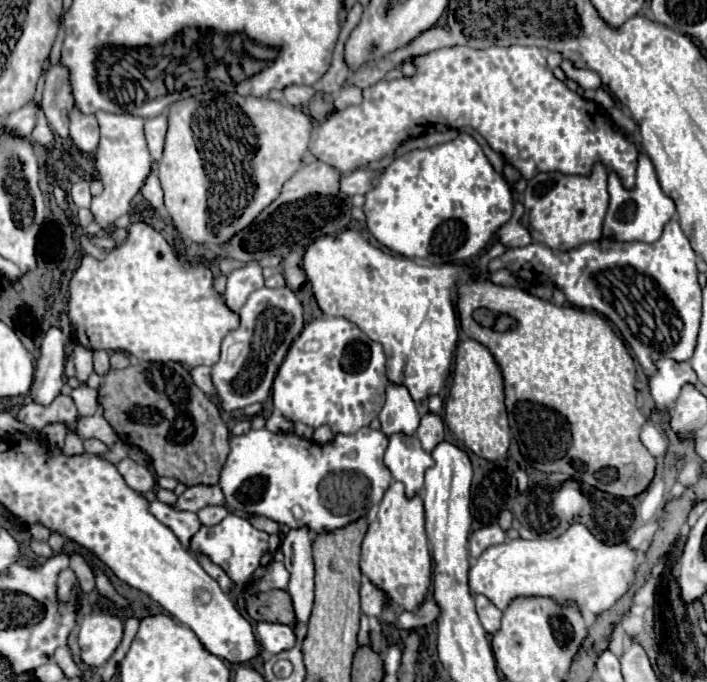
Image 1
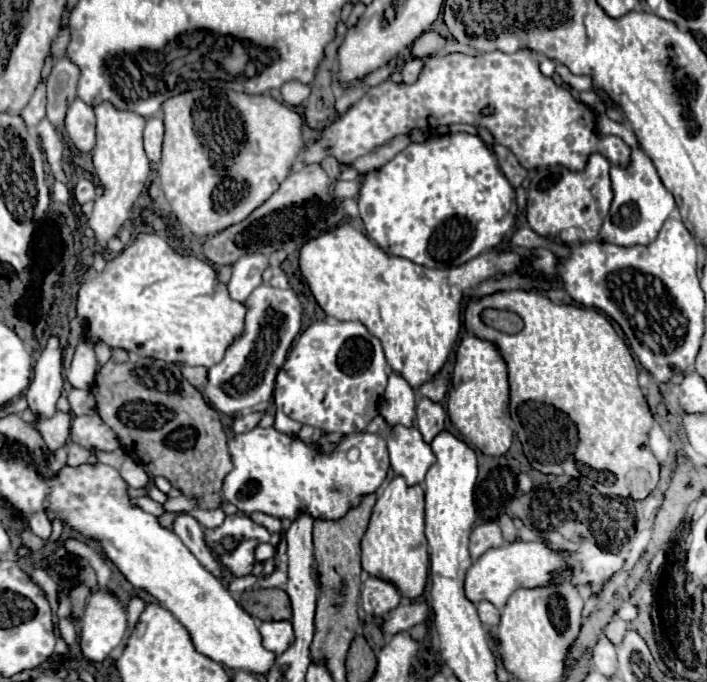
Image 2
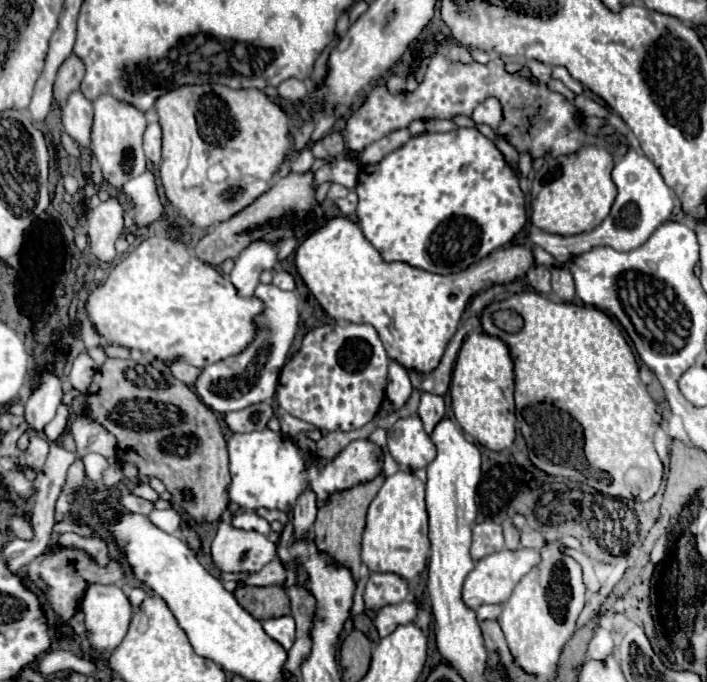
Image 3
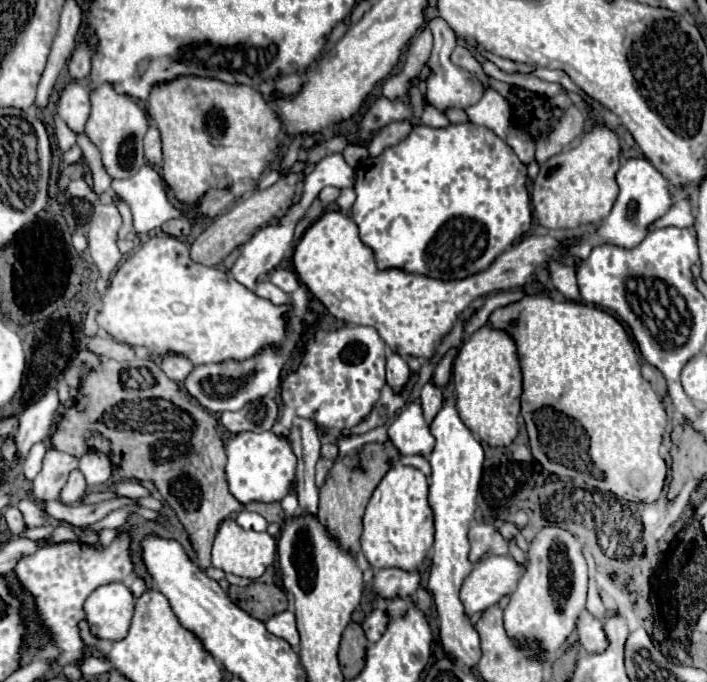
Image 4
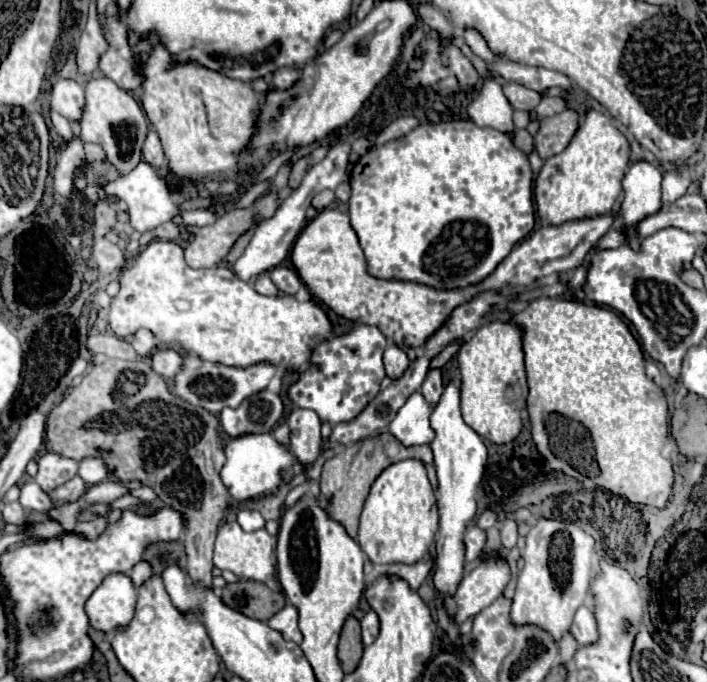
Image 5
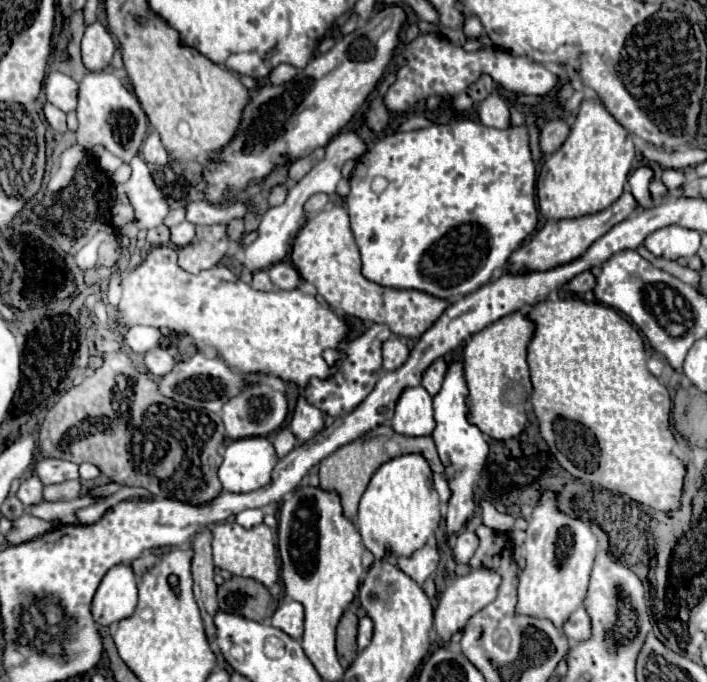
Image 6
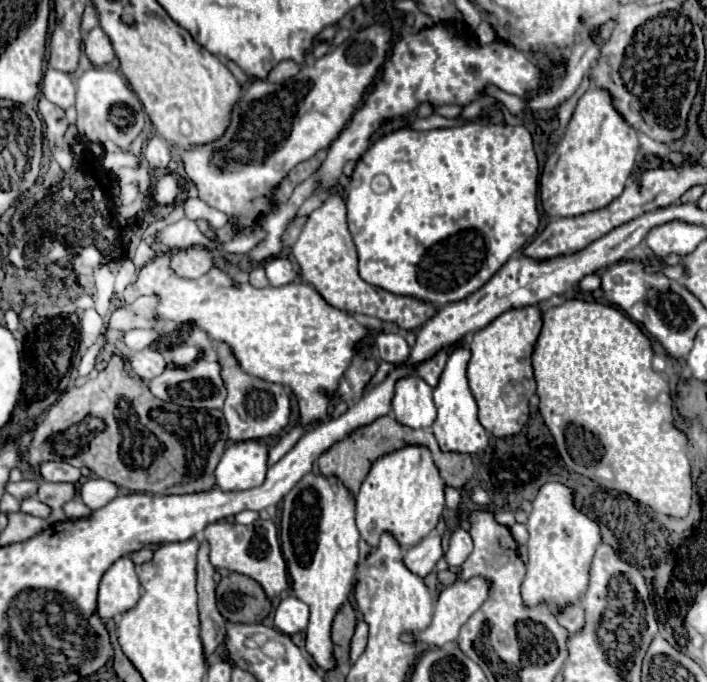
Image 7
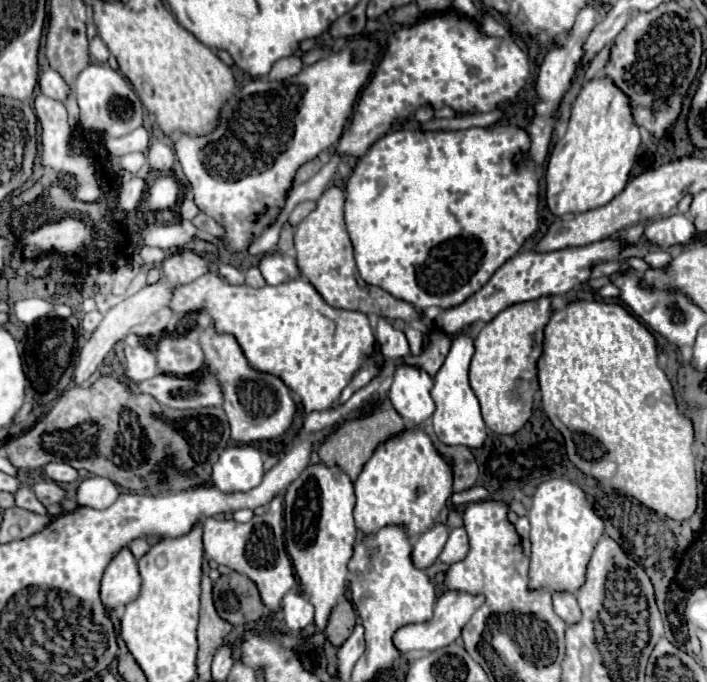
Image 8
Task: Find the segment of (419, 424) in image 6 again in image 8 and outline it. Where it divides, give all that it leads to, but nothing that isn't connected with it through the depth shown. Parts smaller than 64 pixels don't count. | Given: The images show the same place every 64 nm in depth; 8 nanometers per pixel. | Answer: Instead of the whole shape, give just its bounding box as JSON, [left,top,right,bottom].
[388,364,434,424]

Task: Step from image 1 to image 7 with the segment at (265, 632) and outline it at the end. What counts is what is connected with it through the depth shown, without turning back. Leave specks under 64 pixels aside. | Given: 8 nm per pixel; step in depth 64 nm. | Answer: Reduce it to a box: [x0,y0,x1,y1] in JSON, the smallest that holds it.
[274,594,310,634]

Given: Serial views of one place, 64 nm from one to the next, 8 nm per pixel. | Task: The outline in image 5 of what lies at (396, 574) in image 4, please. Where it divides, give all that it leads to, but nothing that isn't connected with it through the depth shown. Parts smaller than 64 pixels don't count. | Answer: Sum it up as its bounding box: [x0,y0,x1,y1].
[386,554,434,590]

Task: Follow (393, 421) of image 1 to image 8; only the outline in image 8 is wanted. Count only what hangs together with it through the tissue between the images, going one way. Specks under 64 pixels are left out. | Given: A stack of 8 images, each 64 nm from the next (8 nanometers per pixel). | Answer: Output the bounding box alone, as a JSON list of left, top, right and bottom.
[376,318,410,358]

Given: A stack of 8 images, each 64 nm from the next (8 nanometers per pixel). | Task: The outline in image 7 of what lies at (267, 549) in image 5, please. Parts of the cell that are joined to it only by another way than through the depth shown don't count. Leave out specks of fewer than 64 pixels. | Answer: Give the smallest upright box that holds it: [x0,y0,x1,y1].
[204,518,290,600]

